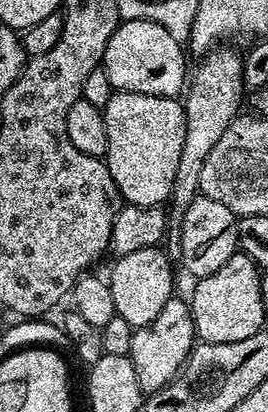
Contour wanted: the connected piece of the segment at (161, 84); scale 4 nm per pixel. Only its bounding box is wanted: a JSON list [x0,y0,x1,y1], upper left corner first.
[104,19,188,99]

